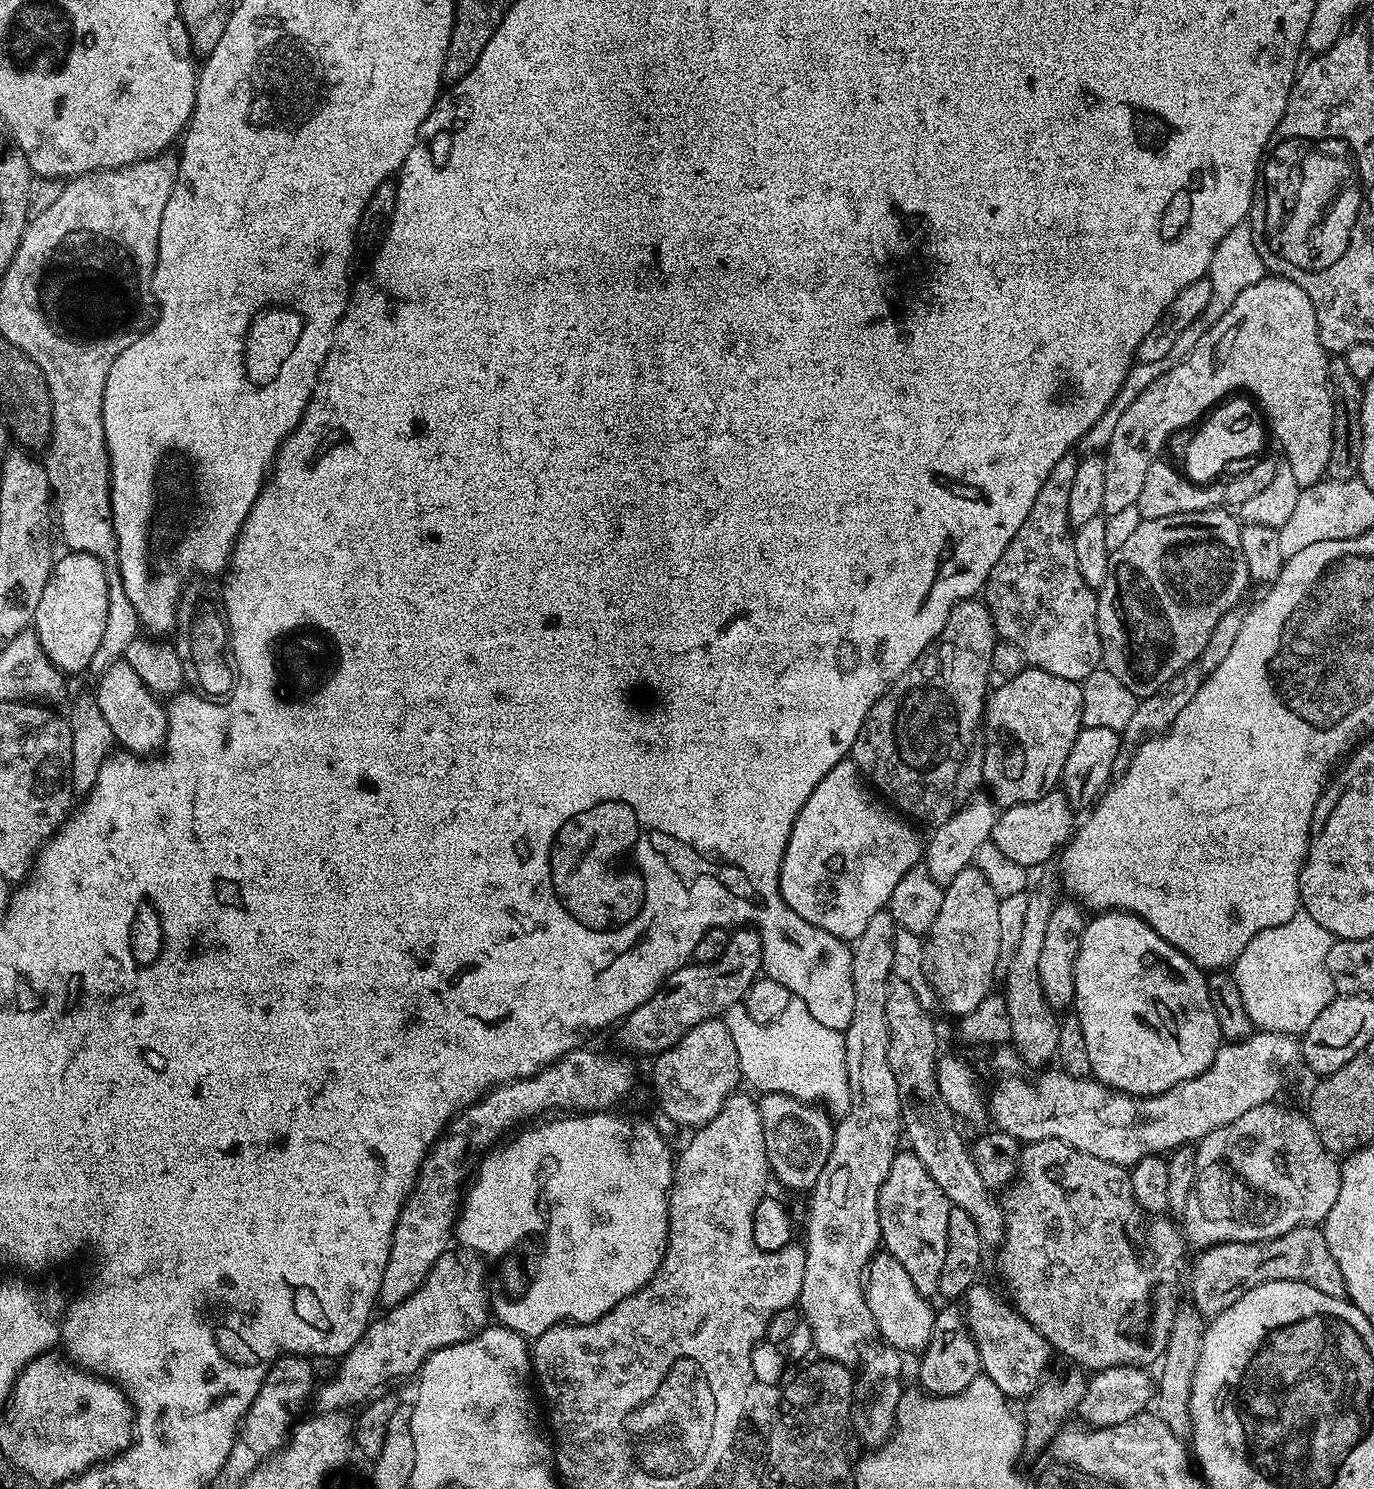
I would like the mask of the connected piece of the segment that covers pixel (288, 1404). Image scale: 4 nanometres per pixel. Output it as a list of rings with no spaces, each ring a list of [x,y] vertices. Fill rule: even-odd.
[[[280,1356],[272,1363],[258,1398],[250,1405],[242,1421],[242,1444],[245,1444],[256,1458],[271,1457],[272,1453],[279,1452],[289,1439],[297,1423],[296,1415],[303,1410],[307,1400],[309,1403],[317,1383],[316,1376],[312,1373],[312,1364],[313,1361],[307,1356]]]

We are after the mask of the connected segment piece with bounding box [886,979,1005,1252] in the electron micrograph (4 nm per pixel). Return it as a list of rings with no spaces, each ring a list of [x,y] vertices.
[[[893,979],[889,983],[886,994],[886,1026],[890,1034],[888,1057],[890,1058],[890,1070],[894,1070],[894,1082],[898,1082],[900,1091],[902,1132],[906,1137],[907,1147],[922,1162],[922,1166],[926,1166],[926,1170],[930,1170],[930,1176],[934,1178],[934,1182],[938,1182],[938,1186],[944,1189],[948,1203],[966,1210],[966,1214],[970,1214],[970,1218],[974,1218],[974,1222],[978,1226],[981,1247],[985,1251],[994,1252],[1004,1241],[1004,1209],[1001,1201],[997,1197],[996,1200],[992,1197],[995,1196],[993,1189],[988,1188],[986,1182],[982,1182],[982,1174],[978,1174],[978,1166],[972,1159],[969,1145],[964,1145],[964,1140],[960,1137],[959,1130],[956,1129],[958,1120],[943,1100],[939,1086],[936,1084],[938,1051],[936,1052],[936,1024],[932,1021],[932,1015],[933,1013],[929,1009],[922,1006],[922,1002],[918,1002],[918,994],[914,994],[914,990],[910,990],[910,986],[906,982]]]

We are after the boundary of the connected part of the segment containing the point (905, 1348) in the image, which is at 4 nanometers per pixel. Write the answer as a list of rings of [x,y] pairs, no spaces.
[[[887,1250],[877,1251],[868,1263],[864,1297],[870,1306],[870,1314],[874,1314],[876,1331],[879,1339],[901,1354],[915,1352],[920,1354],[930,1342],[931,1330],[934,1328],[937,1313],[932,1310],[933,1301],[929,1297],[918,1294],[918,1286],[906,1274],[902,1262],[894,1258]]]

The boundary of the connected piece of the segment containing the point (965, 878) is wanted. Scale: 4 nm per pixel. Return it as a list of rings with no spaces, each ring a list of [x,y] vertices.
[[[969,866],[944,888],[942,910],[934,918],[934,926],[926,933],[924,946],[924,971],[928,974],[930,986],[936,991],[939,1007],[945,1008],[953,1018],[959,1018],[978,1010],[982,998],[993,991],[992,979],[996,976],[996,963],[1002,960],[1000,931],[998,930],[998,906],[1000,898],[987,881],[986,875],[975,866]]]

